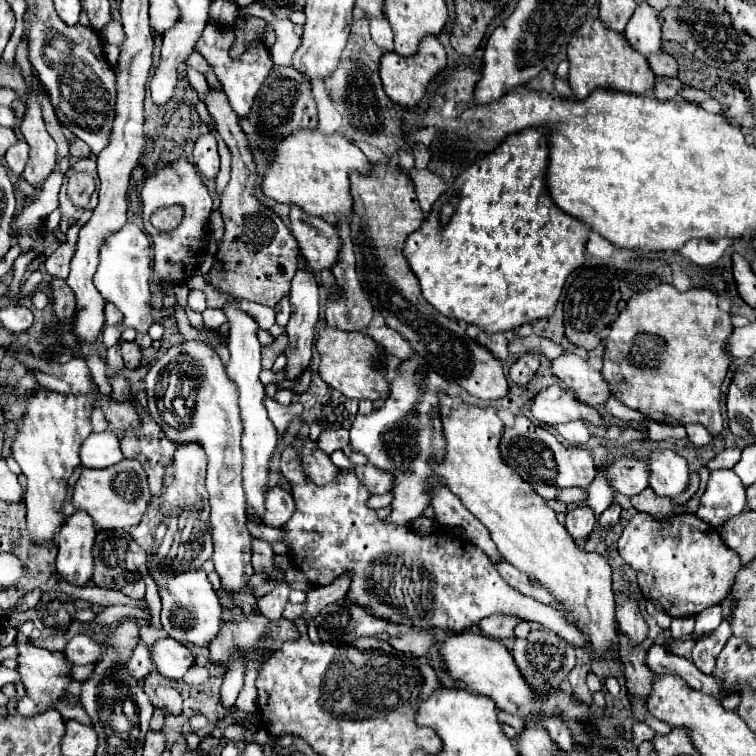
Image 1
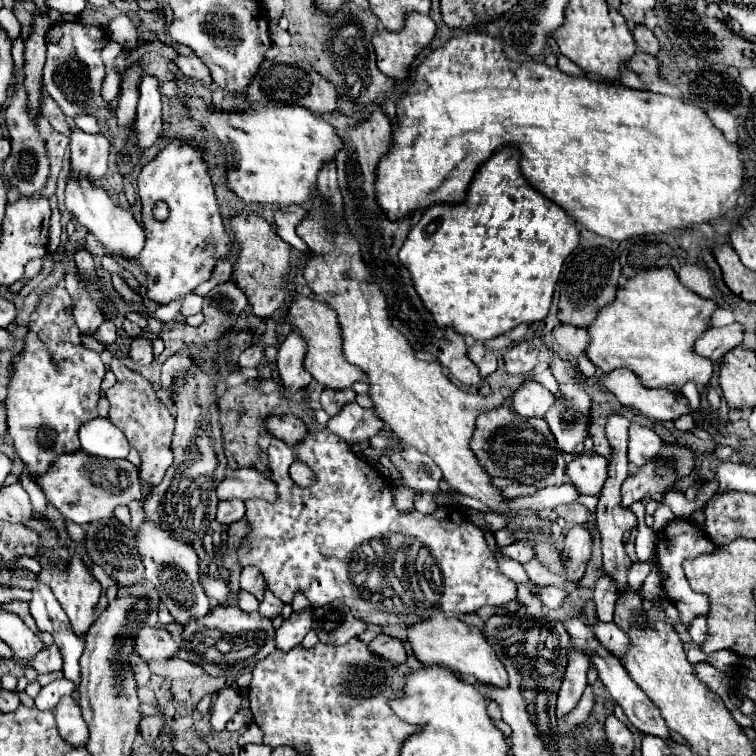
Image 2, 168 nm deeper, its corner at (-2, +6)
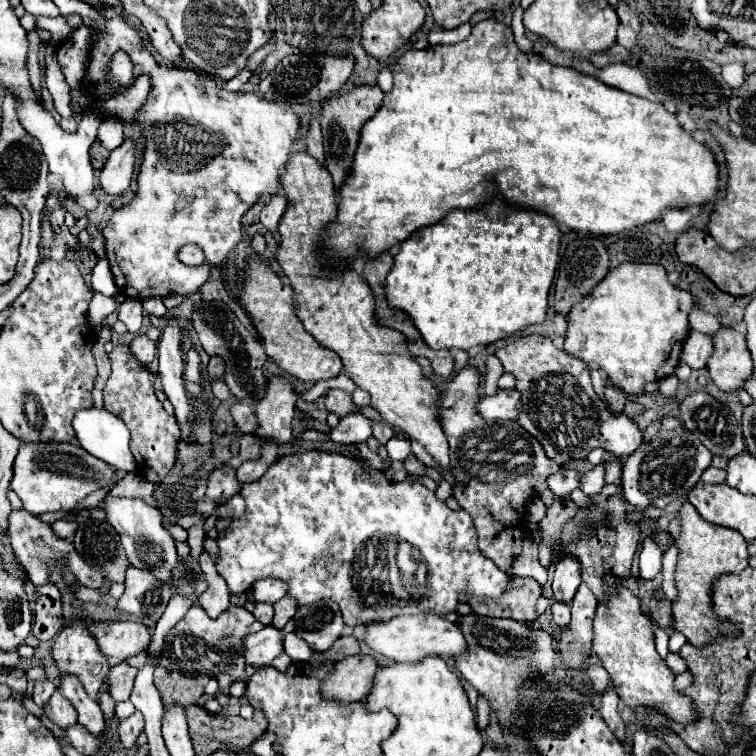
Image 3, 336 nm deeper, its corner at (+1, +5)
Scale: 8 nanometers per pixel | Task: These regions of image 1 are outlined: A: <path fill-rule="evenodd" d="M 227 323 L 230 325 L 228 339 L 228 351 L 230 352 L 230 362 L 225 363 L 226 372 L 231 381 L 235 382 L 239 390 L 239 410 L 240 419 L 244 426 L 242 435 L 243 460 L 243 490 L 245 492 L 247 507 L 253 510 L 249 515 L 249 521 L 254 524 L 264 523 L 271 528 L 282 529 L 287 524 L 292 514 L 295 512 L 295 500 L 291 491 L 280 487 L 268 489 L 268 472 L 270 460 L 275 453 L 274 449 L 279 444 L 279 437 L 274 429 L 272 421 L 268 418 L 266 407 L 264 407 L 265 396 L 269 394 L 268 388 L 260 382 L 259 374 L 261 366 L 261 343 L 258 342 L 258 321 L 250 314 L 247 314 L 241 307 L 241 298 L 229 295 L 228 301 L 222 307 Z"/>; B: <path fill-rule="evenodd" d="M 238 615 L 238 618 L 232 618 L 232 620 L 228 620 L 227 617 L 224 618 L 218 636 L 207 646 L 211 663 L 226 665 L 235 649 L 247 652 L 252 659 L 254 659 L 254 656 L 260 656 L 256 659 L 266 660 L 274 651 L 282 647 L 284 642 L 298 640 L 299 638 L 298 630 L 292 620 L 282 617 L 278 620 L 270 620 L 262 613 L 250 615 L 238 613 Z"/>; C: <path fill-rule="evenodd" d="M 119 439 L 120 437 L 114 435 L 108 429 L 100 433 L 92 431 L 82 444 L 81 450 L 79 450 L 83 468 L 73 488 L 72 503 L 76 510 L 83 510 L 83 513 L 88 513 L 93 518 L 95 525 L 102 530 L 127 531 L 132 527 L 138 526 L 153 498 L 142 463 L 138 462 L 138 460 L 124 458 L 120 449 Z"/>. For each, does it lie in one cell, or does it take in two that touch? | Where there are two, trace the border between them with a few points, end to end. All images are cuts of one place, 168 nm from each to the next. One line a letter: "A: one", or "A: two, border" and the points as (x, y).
A: two, border (269, 489), (265, 495), (265, 509), (261, 515), (263, 522)
B: one
C: two, border (124, 459), (107, 467), (83, 468)

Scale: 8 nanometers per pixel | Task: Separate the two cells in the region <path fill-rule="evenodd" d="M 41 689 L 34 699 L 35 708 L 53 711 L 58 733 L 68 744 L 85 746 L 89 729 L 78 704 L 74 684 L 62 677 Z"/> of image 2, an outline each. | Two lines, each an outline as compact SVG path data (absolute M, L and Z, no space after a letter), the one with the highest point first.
M63 677L54 680L51 684L46 684L41 689L38 696L34 699L35 708L40 711L54 711L62 697L76 695L74 684Z
M76 695L62 697L53 713L60 736L72 746L85 746L89 729L82 716Z

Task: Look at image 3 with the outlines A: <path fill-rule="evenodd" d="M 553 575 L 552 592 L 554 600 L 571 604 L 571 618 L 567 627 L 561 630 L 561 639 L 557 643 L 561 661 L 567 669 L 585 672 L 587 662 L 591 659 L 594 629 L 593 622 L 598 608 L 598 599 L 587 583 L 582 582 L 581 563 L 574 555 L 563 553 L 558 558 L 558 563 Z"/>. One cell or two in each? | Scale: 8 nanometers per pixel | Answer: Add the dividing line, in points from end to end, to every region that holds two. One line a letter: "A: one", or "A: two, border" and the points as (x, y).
A: two, border (582, 582), (576, 589), (570, 602)

